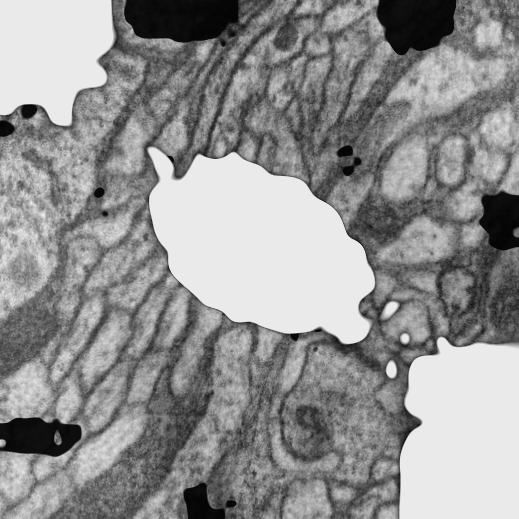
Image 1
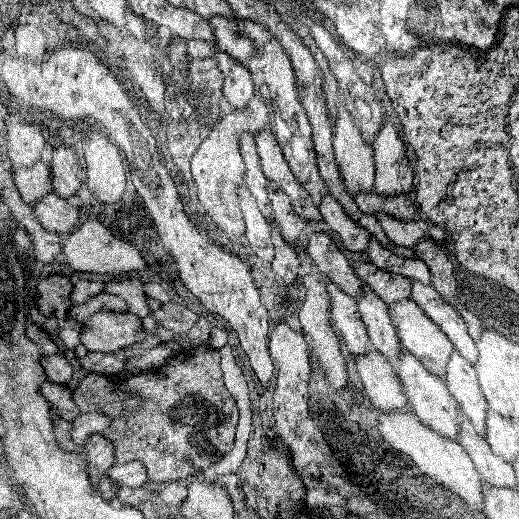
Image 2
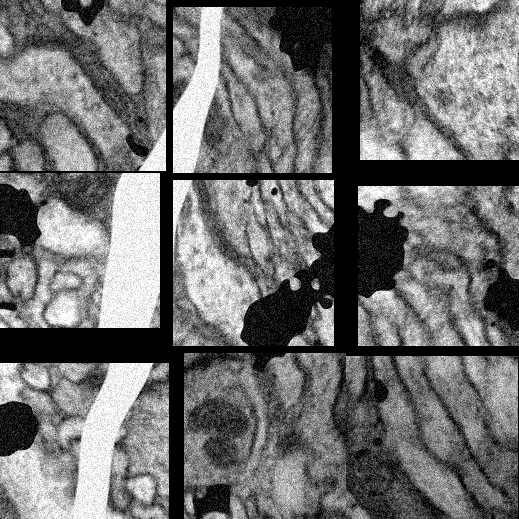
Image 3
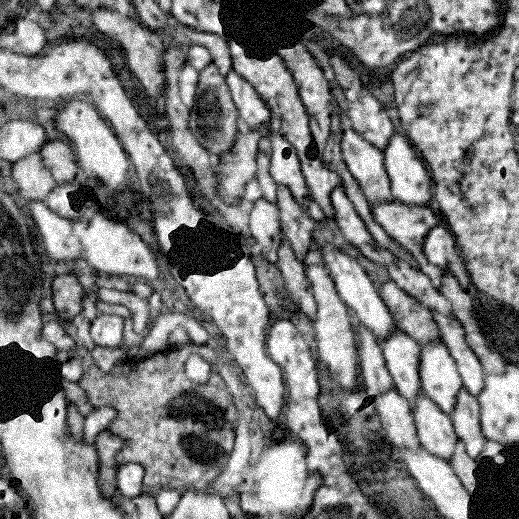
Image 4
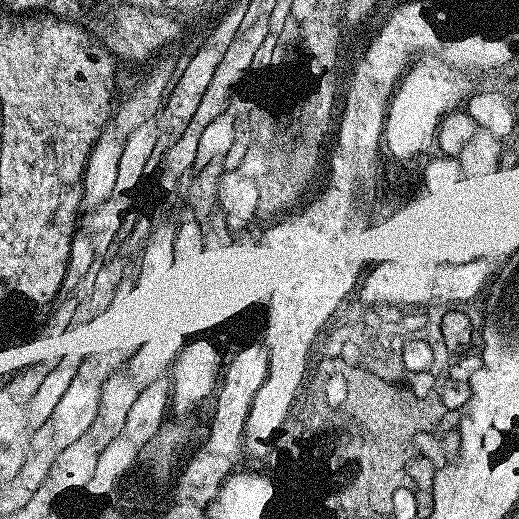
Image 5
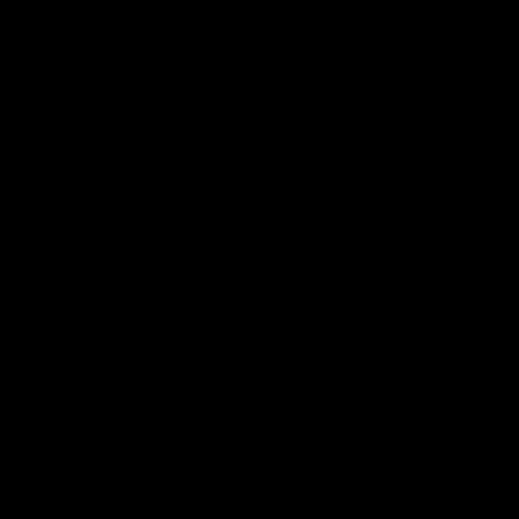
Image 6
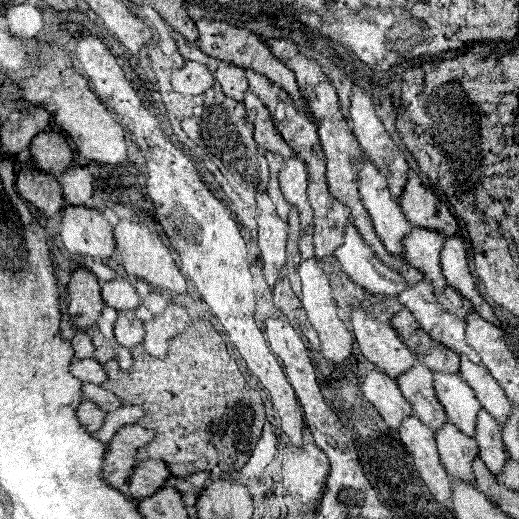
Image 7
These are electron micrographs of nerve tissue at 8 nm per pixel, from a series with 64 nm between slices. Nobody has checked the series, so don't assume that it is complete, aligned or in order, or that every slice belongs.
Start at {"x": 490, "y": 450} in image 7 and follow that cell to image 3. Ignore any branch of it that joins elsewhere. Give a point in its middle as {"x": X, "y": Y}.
{"x": 472, "y": 411}

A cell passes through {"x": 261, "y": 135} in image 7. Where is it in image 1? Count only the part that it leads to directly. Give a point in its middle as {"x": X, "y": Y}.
{"x": 283, "y": 83}

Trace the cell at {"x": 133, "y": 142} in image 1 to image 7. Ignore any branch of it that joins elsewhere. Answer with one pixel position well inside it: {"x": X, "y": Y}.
{"x": 422, "y": 207}

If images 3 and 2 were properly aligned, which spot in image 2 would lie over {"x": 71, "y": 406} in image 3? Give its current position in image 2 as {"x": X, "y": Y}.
{"x": 95, "y": 400}

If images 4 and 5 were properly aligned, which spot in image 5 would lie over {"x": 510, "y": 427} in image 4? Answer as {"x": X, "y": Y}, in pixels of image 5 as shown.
{"x": 4, "y": 455}

